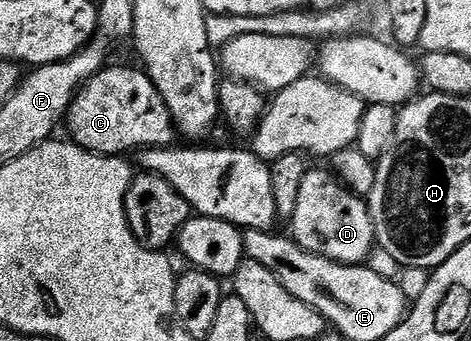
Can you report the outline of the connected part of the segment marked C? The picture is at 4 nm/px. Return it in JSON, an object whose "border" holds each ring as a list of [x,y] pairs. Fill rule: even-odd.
{"border":[[[108,64],[95,77],[90,78],[79,90],[73,104],[67,109],[65,130],[68,130],[70,141],[94,154],[110,154],[127,156],[140,148],[148,150],[158,146],[169,146],[176,141],[177,131],[171,120],[169,108],[165,108],[165,100],[157,92],[153,80],[142,69],[134,70],[131,66],[114,66]]]}

